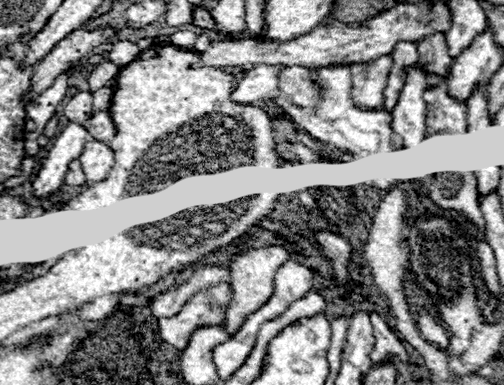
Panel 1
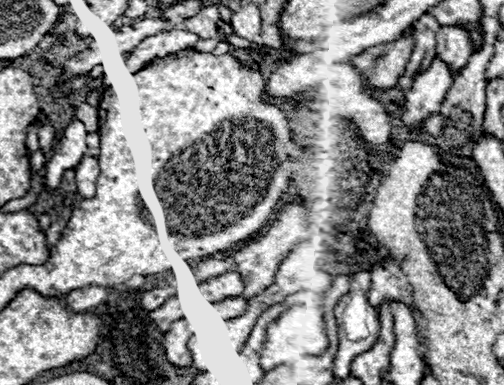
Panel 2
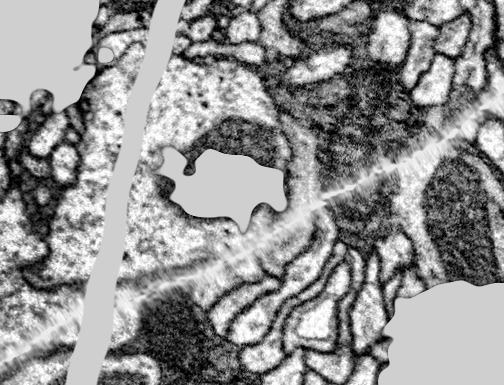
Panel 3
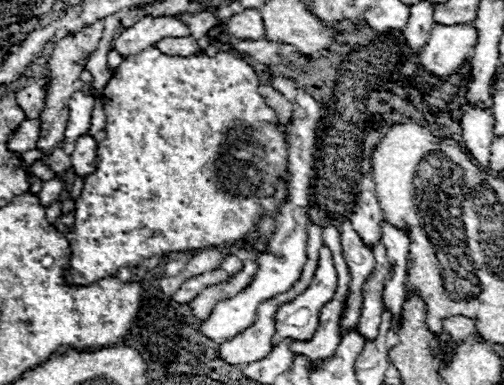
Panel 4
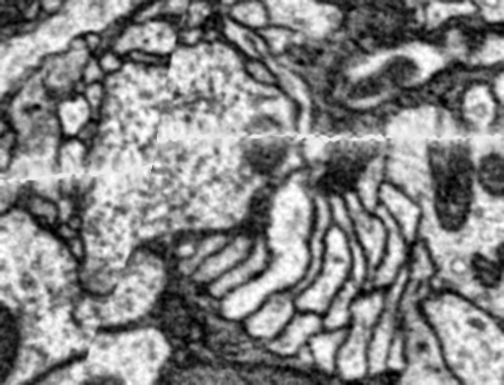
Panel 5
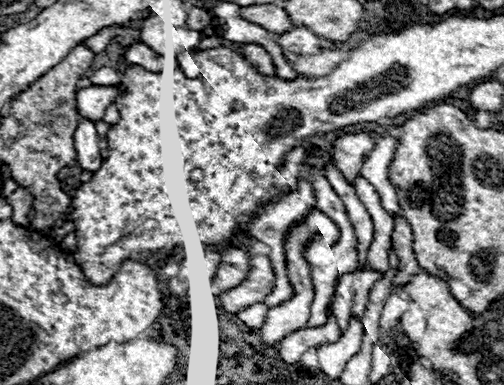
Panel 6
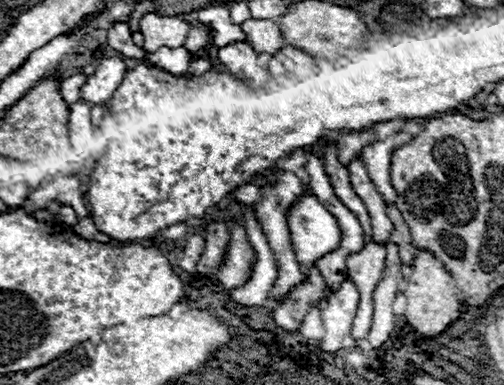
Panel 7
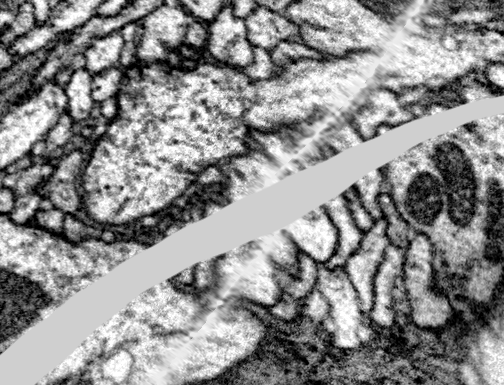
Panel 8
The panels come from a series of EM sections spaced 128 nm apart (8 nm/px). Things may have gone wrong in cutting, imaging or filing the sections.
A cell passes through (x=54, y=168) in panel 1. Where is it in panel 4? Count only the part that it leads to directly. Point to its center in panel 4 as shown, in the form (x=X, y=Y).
(x=82, y=104)

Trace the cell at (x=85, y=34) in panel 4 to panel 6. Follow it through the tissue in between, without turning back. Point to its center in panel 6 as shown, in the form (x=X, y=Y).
(x=38, y=141)

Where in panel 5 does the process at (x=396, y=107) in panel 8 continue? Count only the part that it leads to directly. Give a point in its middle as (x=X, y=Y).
(x=408, y=215)

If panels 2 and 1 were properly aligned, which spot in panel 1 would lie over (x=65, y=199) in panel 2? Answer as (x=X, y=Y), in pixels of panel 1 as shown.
(x=66, y=179)

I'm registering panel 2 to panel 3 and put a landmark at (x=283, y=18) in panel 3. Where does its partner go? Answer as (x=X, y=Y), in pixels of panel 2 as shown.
(x=288, y=14)

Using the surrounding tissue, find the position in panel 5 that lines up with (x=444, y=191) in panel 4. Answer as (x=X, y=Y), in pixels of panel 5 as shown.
(x=455, y=178)

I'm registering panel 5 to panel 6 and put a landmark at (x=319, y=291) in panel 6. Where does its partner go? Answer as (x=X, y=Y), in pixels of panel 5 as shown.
(x=317, y=269)

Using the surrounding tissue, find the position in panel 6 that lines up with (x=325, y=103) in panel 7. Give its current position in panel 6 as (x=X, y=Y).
(x=326, y=96)

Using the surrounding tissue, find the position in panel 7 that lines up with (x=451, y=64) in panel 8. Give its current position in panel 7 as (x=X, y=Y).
(x=458, y=71)

